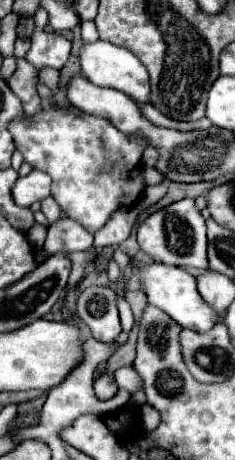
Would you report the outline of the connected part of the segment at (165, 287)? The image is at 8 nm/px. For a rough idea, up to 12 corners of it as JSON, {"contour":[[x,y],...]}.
{"contour":[[180,267],[140,271],[148,303],[184,329],[208,333],[216,311]]}

